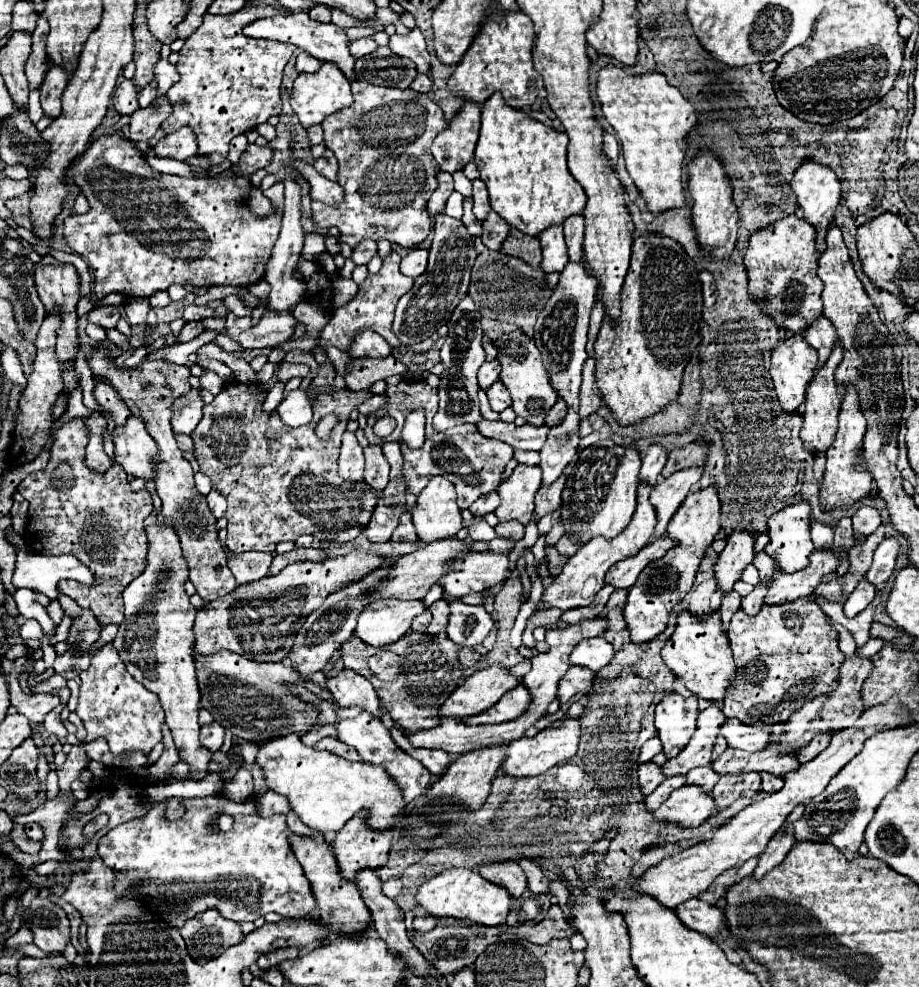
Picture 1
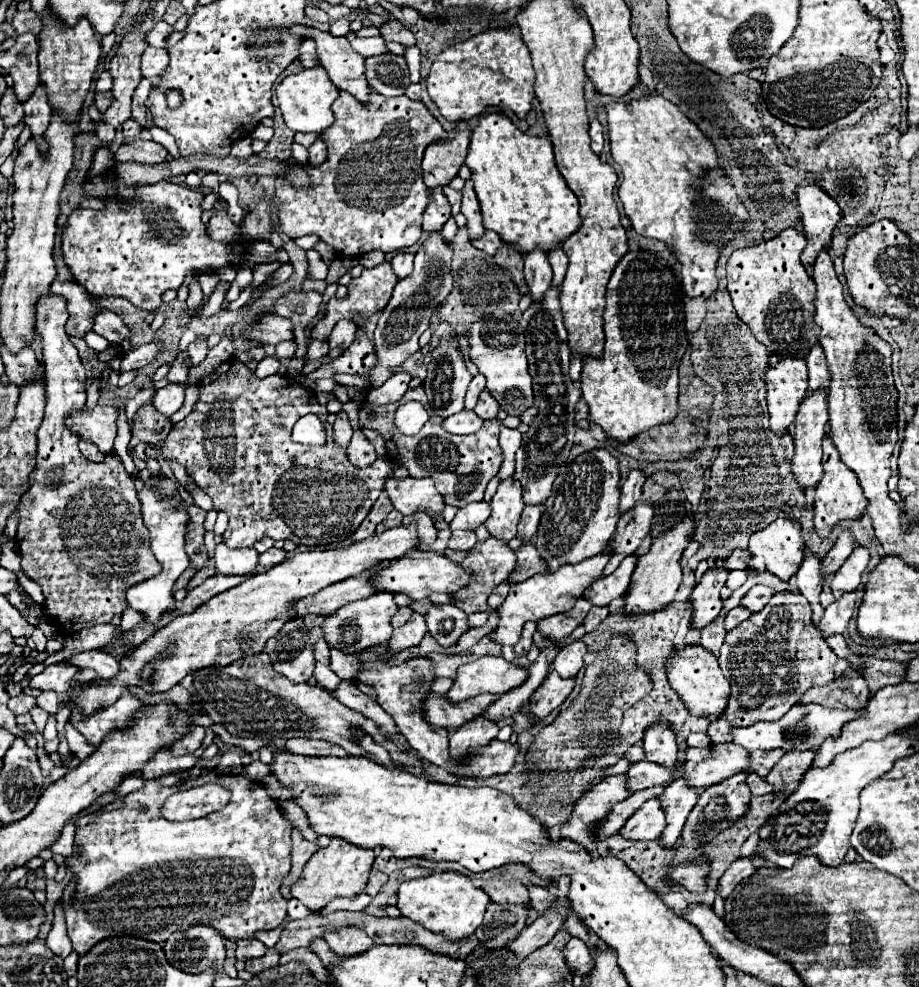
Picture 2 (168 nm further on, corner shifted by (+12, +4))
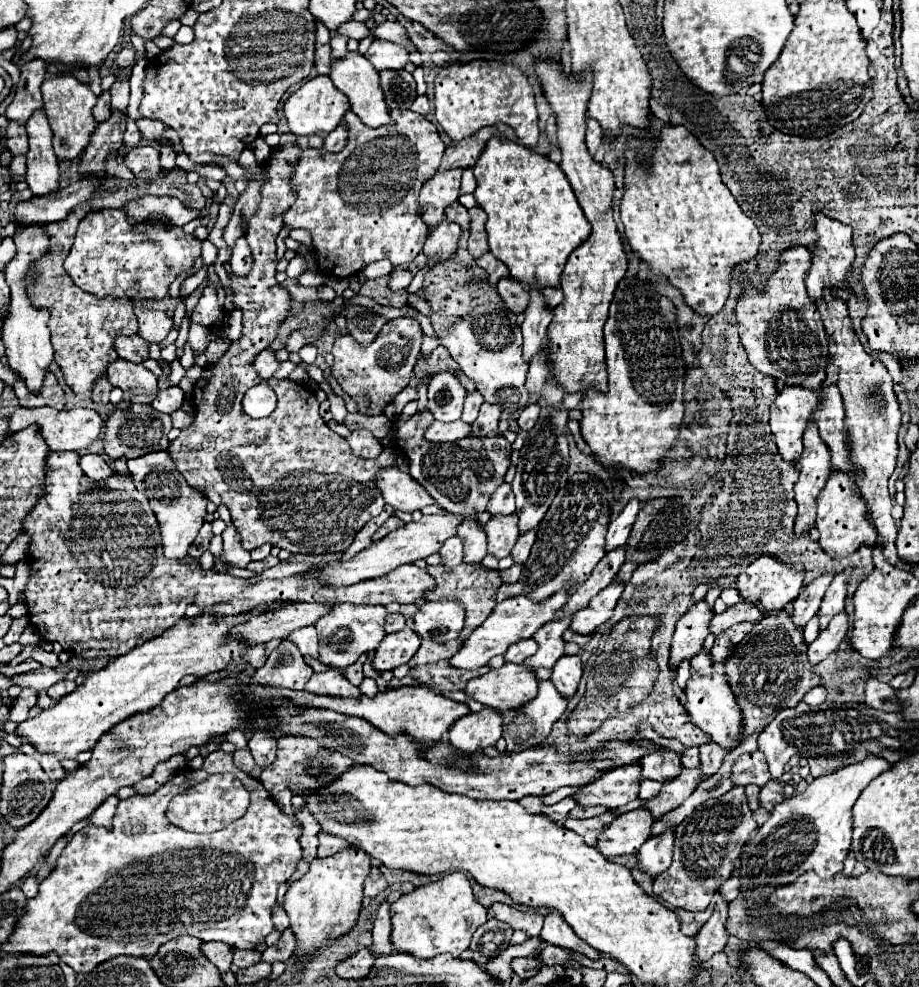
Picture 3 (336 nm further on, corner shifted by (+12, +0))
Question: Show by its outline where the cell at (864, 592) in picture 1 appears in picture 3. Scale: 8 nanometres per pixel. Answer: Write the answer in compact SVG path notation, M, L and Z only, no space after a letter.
M839 613L831 619L829 627L819 633L819 637L807 647L807 655L809 655L809 663L817 665L821 663L827 655L835 653L839 643L845 639L845 633L847 633L847 613Z

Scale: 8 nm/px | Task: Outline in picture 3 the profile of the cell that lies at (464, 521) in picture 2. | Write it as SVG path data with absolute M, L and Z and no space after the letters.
M465 519L459 525L457 537L463 541L463 561L469 565L481 563L487 555L487 539L483 527L473 519Z

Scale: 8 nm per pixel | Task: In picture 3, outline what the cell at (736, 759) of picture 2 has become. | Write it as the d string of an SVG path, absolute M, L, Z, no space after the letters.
M683 769L679 777L671 779L669 783L663 783L661 791L655 797L643 801L641 809L647 809L653 815L653 819L659 819L665 813L673 811L675 807L679 807L695 791L697 783L699 769Z

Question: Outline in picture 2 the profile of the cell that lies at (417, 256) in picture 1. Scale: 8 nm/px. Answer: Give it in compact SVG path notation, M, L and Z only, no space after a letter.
M405 251L395 253L395 257L391 259L391 265L393 265L393 271L399 279L407 277L413 271L413 253L405 253Z

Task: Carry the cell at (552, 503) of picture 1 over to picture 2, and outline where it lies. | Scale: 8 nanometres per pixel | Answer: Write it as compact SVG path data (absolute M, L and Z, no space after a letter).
M525 505L523 509L523 515L521 515L521 521L519 521L519 535L523 535L525 541L529 541L537 527L539 527L539 519L541 519L541 511L543 511L543 505Z

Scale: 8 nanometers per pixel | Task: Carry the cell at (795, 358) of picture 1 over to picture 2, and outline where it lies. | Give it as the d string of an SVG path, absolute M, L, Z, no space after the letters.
M781 357L775 365L769 365L765 371L765 383L767 383L767 407L771 417L771 431L777 435L787 433L787 427L793 423L799 403L807 393L807 367L805 359L801 357Z

